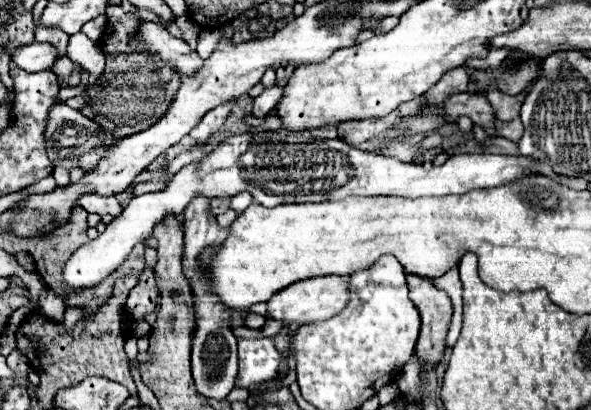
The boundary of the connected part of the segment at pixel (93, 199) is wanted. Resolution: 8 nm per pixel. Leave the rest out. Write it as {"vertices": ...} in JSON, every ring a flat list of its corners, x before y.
{"vertices":[[85,194,79,198,79,206,85,208,87,212,93,212,93,214,99,214,99,216,105,216,105,214,111,214,111,216,117,216,121,214,121,204,115,196,109,196,109,198,101,198,101,196,95,196,95,194]]}

